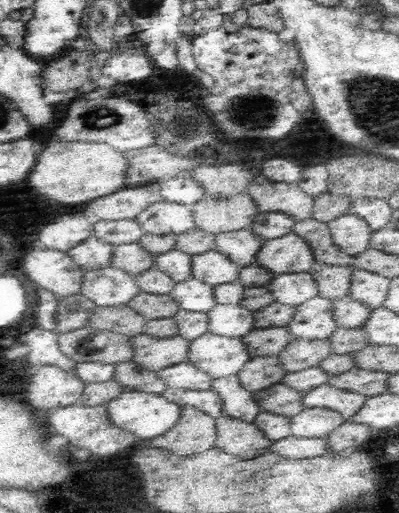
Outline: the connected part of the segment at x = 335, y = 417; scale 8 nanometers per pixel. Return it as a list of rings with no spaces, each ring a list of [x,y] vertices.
[[[305,406],[300,414],[291,417],[290,430],[292,435],[298,438],[326,438],[346,421],[339,412],[327,408]]]

